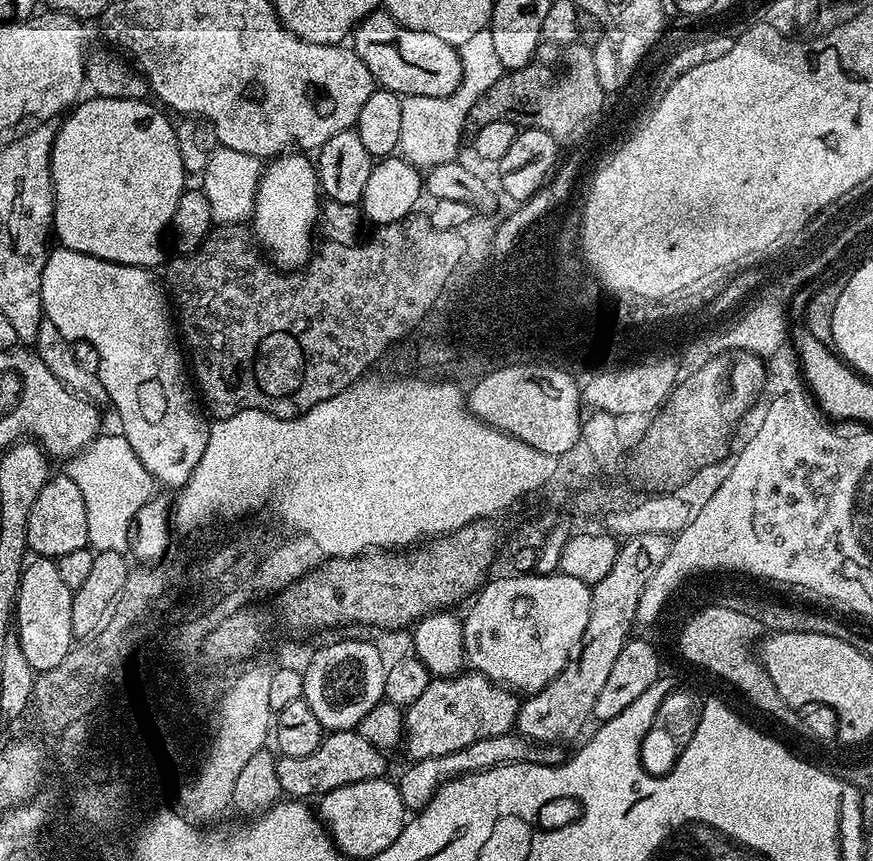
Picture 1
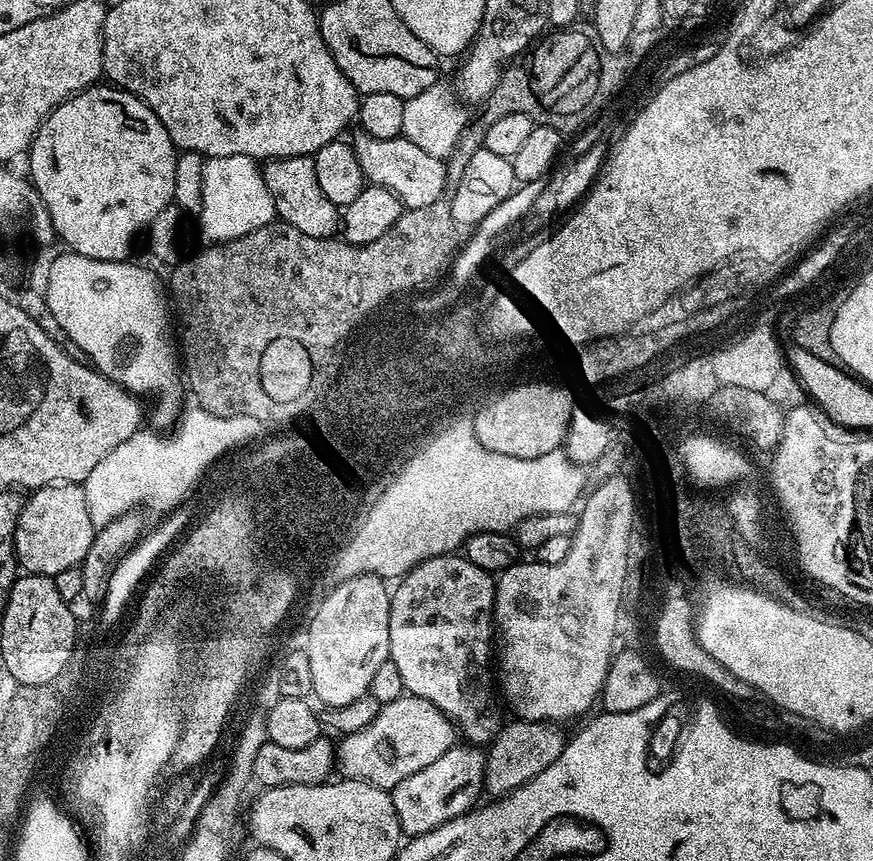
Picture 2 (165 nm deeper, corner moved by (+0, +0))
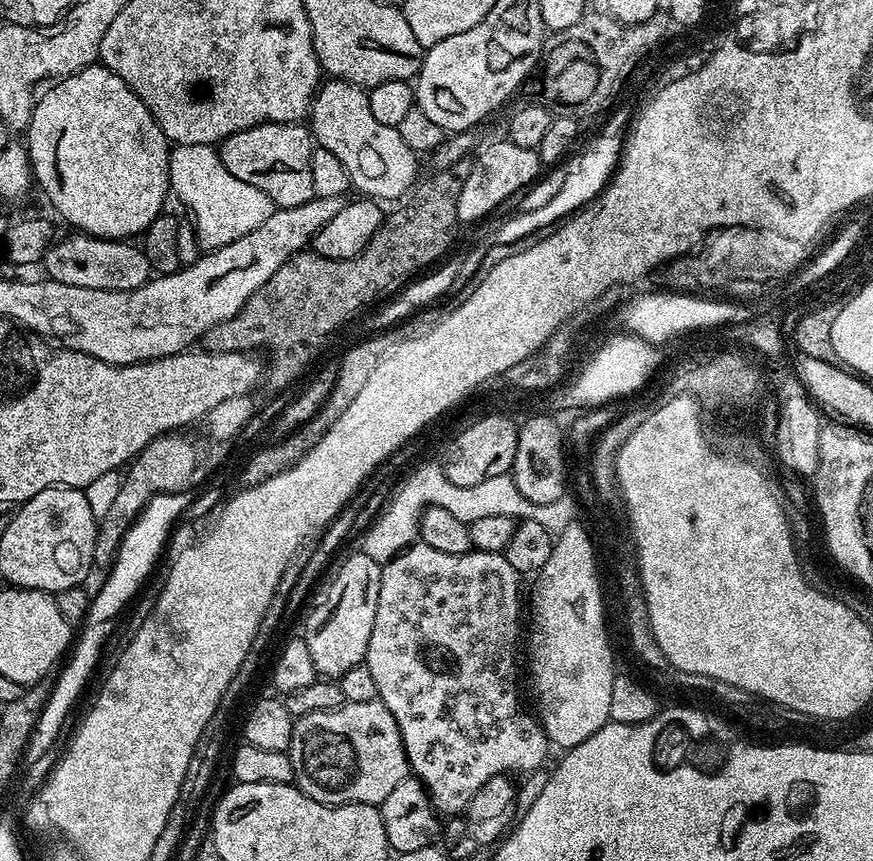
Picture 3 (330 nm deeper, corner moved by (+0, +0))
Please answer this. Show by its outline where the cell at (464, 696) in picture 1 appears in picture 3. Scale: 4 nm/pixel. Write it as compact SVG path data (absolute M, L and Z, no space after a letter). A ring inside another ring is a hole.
M378 698L370 702L345 702L341 708L327 712L318 710L295 717L292 741L287 750L292 763L295 787L305 792L314 802L323 804L374 804L381 805L394 786L410 776L402 734L394 714Z

